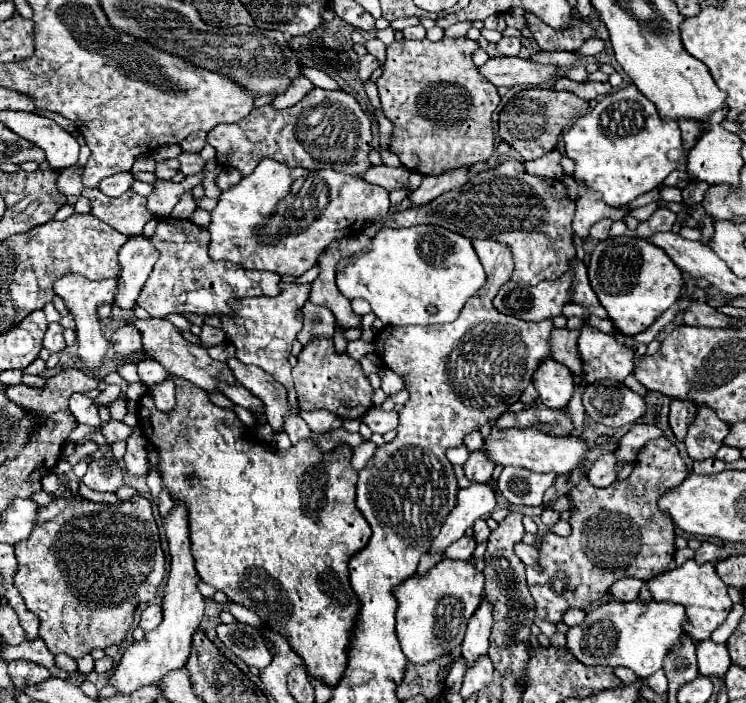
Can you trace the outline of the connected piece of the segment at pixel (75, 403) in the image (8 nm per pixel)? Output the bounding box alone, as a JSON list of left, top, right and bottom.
[70,393,100,427]

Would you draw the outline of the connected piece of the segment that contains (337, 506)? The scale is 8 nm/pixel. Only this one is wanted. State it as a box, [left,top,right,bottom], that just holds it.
[138,375,370,687]

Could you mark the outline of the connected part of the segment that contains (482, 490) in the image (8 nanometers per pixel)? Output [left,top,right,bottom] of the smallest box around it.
[430,483,496,555]

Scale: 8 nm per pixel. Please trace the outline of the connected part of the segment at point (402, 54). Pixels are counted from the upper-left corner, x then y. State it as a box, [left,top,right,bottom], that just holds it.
[376,37,500,175]

